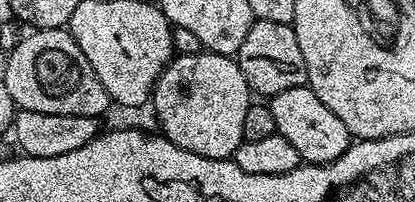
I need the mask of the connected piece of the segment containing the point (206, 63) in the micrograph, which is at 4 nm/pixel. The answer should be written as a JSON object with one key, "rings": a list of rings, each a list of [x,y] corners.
{"rings":[[[177,54],[169,59],[165,71],[157,77],[151,95],[151,107],[157,113],[160,133],[179,148],[208,158],[232,159],[243,140],[243,119],[251,105],[251,91],[236,61],[227,54]]]}

